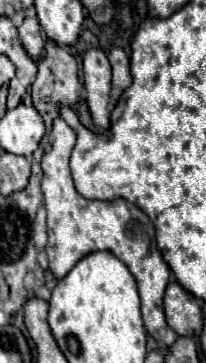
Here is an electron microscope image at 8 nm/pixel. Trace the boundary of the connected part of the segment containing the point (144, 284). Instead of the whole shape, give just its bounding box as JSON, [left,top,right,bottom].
[42,120,178,346]

